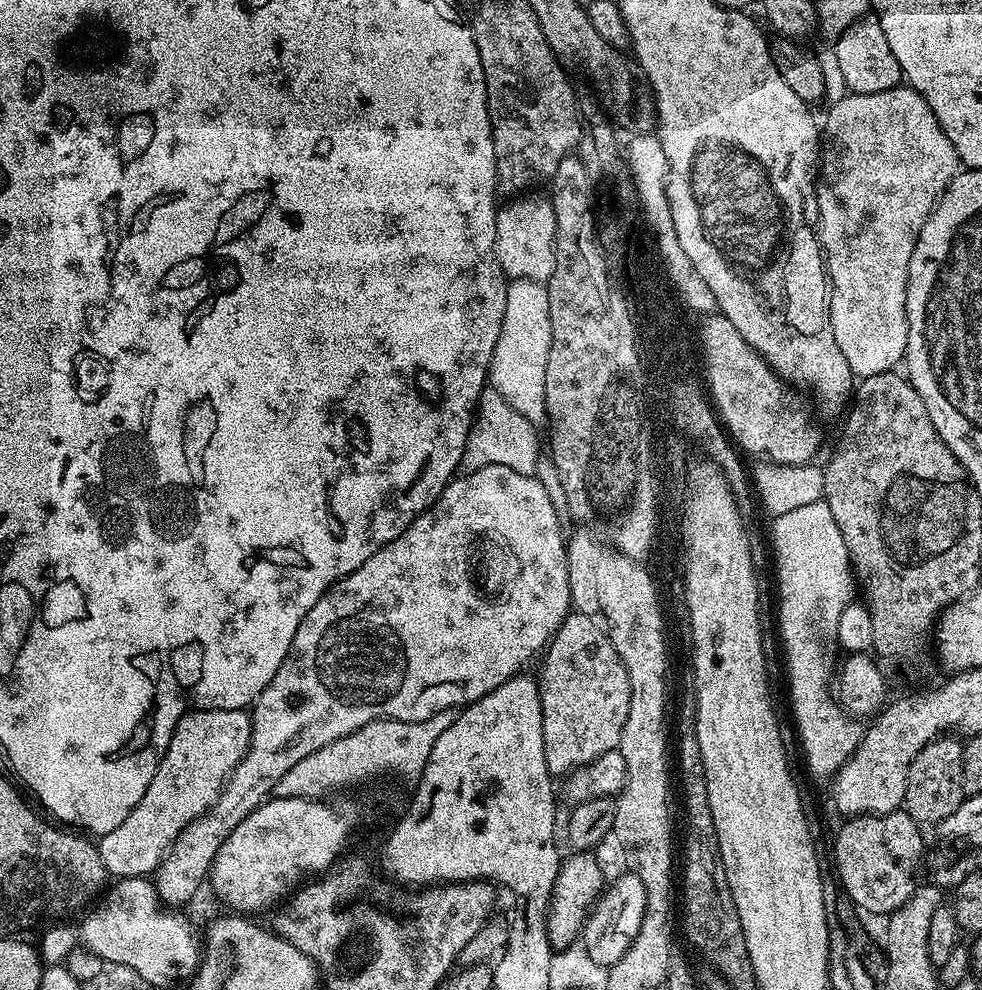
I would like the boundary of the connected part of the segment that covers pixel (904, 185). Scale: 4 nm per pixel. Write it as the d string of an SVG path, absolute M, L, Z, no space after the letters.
M901 86L882 90L882 94L845 94L838 102L834 102L827 109L828 117L822 120L822 151L818 165L818 179L816 182L816 201L820 211L818 235L820 247L824 250L824 263L828 270L830 285L830 326L834 330L834 342L838 342L838 350L846 357L853 377L863 378L893 371L903 361L906 342L908 341L908 323L906 322L906 286L908 285L908 271L910 270L910 256L914 254L914 246L918 242L918 234L928 220L928 215L936 207L940 195L948 189L948 184L956 173L961 171L962 165L958 154L954 150L954 142L946 138L942 126L938 126L938 118L934 118L934 110L922 98L922 94L915 92L911 86Z

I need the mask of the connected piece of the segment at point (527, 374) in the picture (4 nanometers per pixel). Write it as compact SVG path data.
M513 279L506 294L506 314L502 318L502 330L494 346L492 360L488 364L490 386L532 424L545 423L546 410L546 362L550 362L550 302L543 283Z

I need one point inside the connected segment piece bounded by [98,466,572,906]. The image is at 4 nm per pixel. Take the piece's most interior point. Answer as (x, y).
(466, 597)

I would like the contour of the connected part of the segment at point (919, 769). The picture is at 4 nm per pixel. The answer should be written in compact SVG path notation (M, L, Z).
M945 734L937 739L931 740L924 749L910 762L910 770L906 778L906 794L904 795L903 811L910 814L910 818L921 826L935 826L942 823L958 806L966 799L964 791L964 779L962 778L962 758L964 757L964 744L955 735Z

